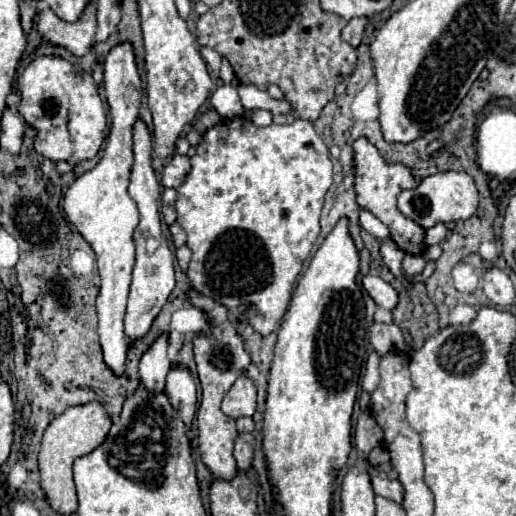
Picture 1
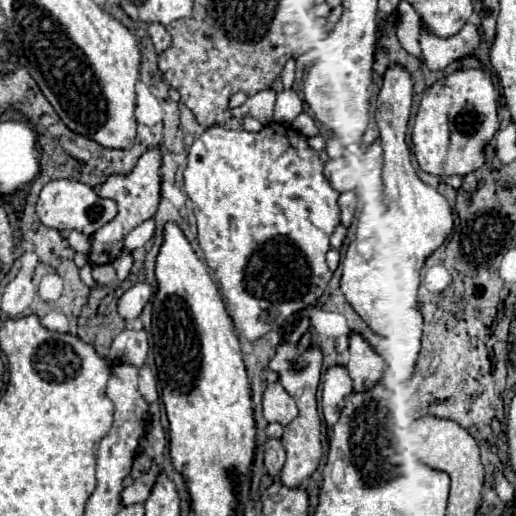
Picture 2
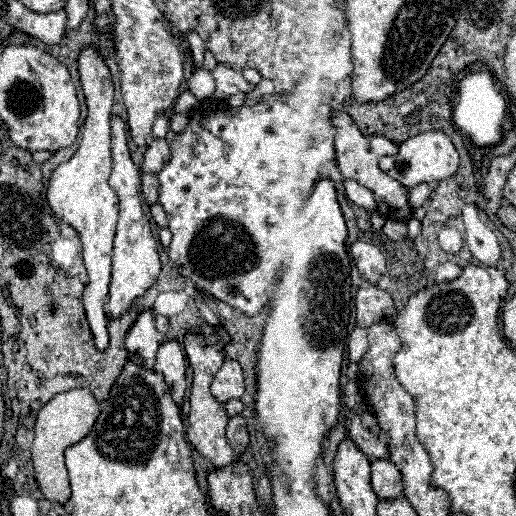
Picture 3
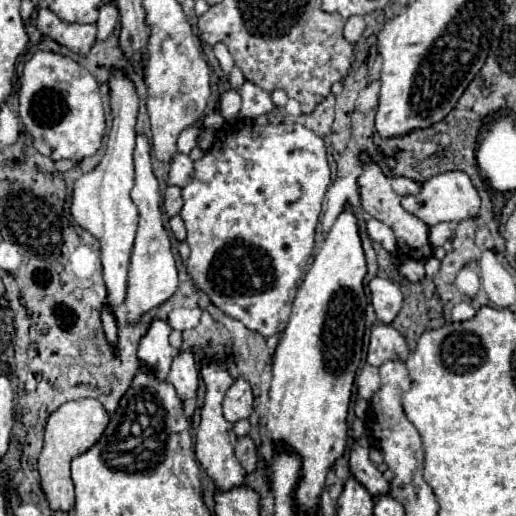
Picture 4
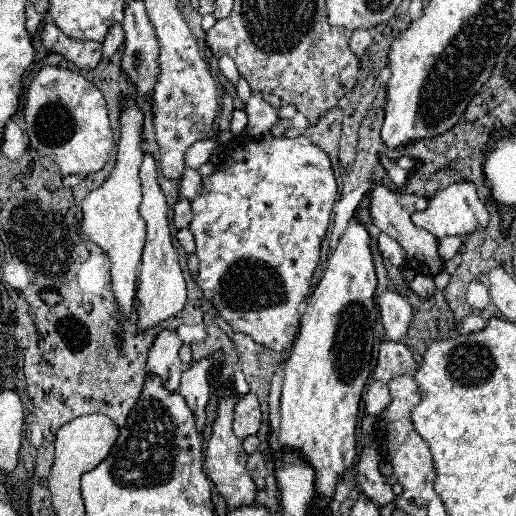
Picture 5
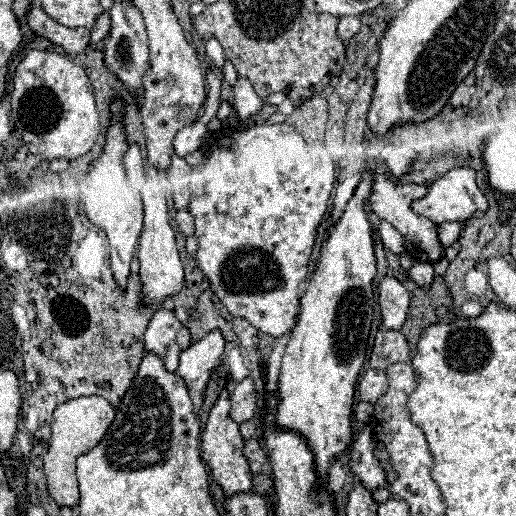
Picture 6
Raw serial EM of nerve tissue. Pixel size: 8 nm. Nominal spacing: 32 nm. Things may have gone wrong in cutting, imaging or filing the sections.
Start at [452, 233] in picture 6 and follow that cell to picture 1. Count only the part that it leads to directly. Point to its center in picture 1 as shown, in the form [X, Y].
[435, 235]

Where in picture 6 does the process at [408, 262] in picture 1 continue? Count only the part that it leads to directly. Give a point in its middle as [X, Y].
[424, 275]

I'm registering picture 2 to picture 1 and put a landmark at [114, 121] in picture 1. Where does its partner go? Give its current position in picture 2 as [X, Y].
[403, 137]

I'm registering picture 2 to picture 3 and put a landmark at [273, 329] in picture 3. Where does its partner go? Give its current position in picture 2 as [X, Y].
[233, 356]

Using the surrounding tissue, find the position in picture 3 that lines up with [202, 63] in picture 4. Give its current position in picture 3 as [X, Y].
[174, 47]

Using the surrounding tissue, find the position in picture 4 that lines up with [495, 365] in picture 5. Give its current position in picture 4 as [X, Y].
[486, 353]

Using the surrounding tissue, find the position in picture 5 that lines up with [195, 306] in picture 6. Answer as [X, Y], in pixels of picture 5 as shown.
[197, 322]

